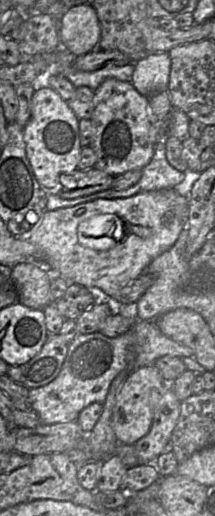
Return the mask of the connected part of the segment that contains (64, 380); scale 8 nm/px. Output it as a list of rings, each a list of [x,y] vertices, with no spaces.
[[[133,327],[118,337],[110,338],[101,331],[90,334],[78,334],[69,344],[68,353],[63,363],[59,375],[49,384],[29,389],[28,399],[32,404],[32,410],[39,415],[41,425],[51,425],[56,423],[68,423],[77,421],[81,411],[92,403],[102,403],[105,401],[112,381],[119,373],[128,369],[131,362],[131,371],[135,368],[145,367],[151,363],[141,363],[138,360],[138,336],[134,336]]]

